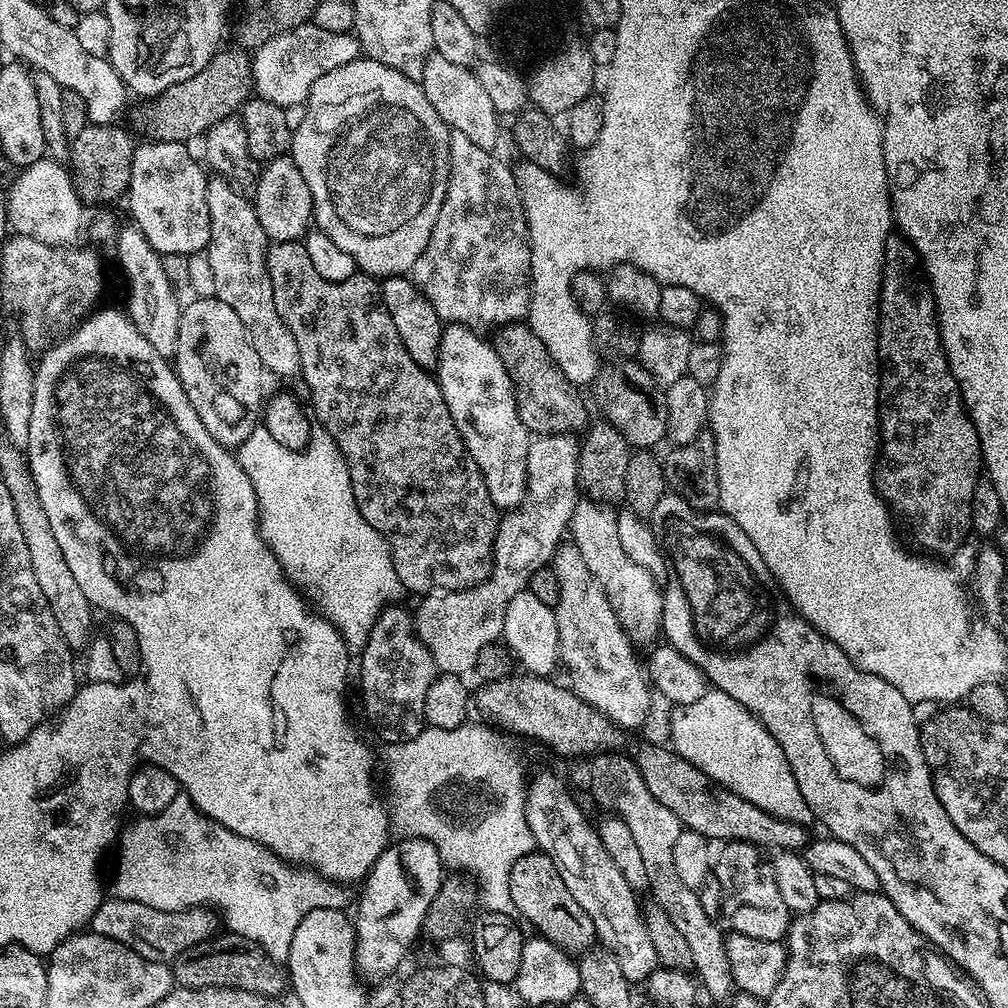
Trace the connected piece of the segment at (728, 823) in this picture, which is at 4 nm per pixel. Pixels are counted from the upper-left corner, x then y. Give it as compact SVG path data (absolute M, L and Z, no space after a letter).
M640 744L636 748L634 759L636 768L642 774L650 794L654 794L654 798L658 802L662 802L662 806L666 806L666 810L674 813L685 829L702 834L709 842L716 842L716 840L737 842L740 840L761 850L772 848L771 850L794 853L799 853L801 850L806 849L810 843L809 829L805 825L793 820L778 818L774 814L762 810L754 802L742 798L737 792L721 790L713 781L709 780L708 775L702 769L695 768L688 760L676 755L671 747L664 746L664 748L659 748L656 744Z

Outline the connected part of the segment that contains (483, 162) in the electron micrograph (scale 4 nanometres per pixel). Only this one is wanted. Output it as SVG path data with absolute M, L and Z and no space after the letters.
M453 134L446 198L438 210L430 242L410 273L416 289L448 324L499 330L505 324L523 321L529 315L532 294L529 237L515 171L492 150Z

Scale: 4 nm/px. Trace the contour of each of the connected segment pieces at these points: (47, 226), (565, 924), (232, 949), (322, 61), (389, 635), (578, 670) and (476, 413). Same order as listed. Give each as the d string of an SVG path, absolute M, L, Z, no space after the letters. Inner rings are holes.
M45 158L34 162L29 168L19 173L20 177L6 193L8 202L8 223L13 233L30 238L38 238L40 242L72 246L77 243L80 231L85 231L85 201L76 191L75 179L61 161Z
M519 860L512 864L510 874L510 898L514 902L517 913L521 917L524 915L536 927L535 931L539 935L552 940L565 952L569 954L587 953L597 943L598 937L595 931L589 930L592 928L592 920L586 914L586 910L582 910L582 906L578 906L578 902L574 902L570 890L566 890L566 886L562 882L559 872L549 870L535 880L530 873L524 872L525 866L525 861ZM539 895L542 899L548 900L548 908L544 908Z
M225 934L221 940L209 939L202 944L190 946L184 952L179 952L171 961L171 969L175 983L181 988L241 988L251 992L260 992L264 996L279 997L283 988L287 989L290 977L282 964L274 957L270 957L253 941L244 936Z
M311 22L298 26L278 38L270 38L261 48L255 49L252 56L252 83L254 92L261 100L269 100L292 110L295 104L303 105L308 99L310 90L322 74L338 66L361 59L362 49L355 35L343 32L330 34L322 26Z
M396 606L385 607L384 611L380 613L380 616L374 622L374 626L370 630L368 635L368 642L364 645L360 656L360 696L364 699L364 712L368 715L368 720L372 723L372 728L385 740L385 745L395 746L398 744L404 744L408 740L418 738L418 734L423 732L426 725L424 722L424 707L426 706L426 690L430 690L430 686L436 680L438 675L438 669L436 666L436 657L430 654L430 650L424 644L424 641L420 639L416 631L416 622L411 611L407 612L404 608L392 608Z
M564 542L556 549L554 569L561 587L560 600L554 607L560 635L560 659L563 667L568 667L571 687L617 728L642 727L652 708L652 696L648 693L650 684L645 669L640 669L632 653L633 641L618 622L608 595L590 574L586 562L582 562L582 554L574 543Z
M487 339L481 344L476 342L476 348L480 348L482 370L470 370L470 386L456 386L456 392L454 388L440 388L442 398L446 398L446 406L486 482L486 490L490 490L494 506L498 510L515 510L528 491L526 458L530 433L522 418L518 418L512 379L506 366L502 366L502 358L498 358Z

